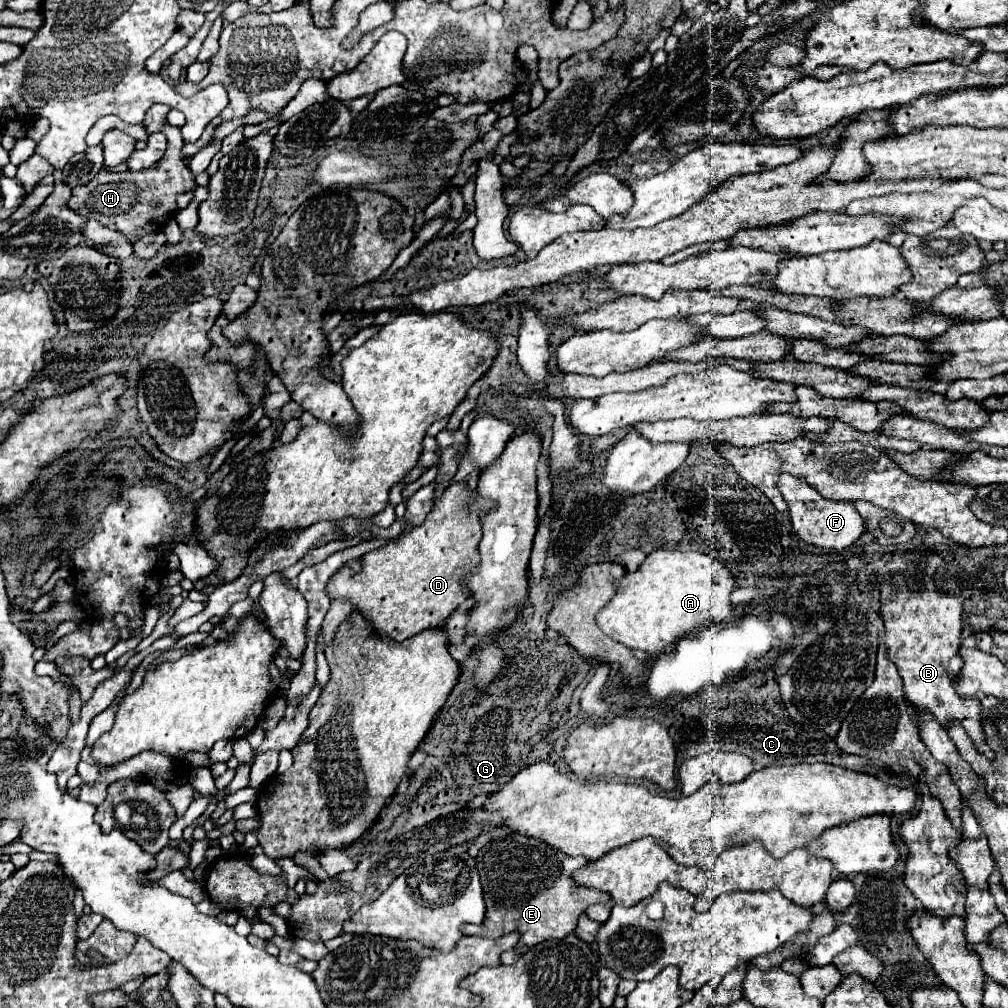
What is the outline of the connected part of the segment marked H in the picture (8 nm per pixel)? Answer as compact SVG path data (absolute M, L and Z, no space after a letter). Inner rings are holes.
M166 127L162 133L168 137L168 149L166 155L154 163L148 169L142 169L138 173L126 171L126 173L110 173L100 171L88 185L74 187L74 193L70 201L66 203L74 213L96 219L104 227L120 231L128 241L136 241L148 233L162 231L168 217L176 213L176 197L184 191L190 191L196 187L194 175L188 169L188 161L182 157L182 135L178 127ZM150 199L160 201L158 207L150 205Z

